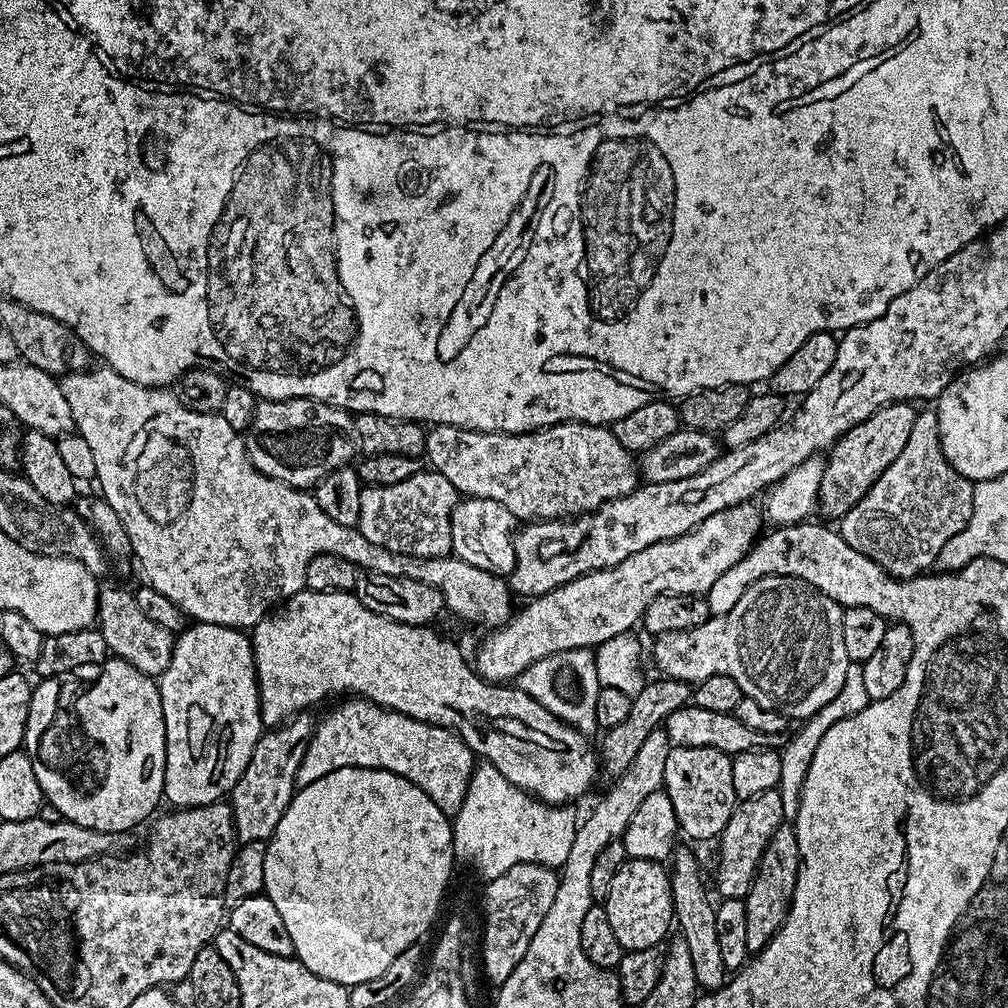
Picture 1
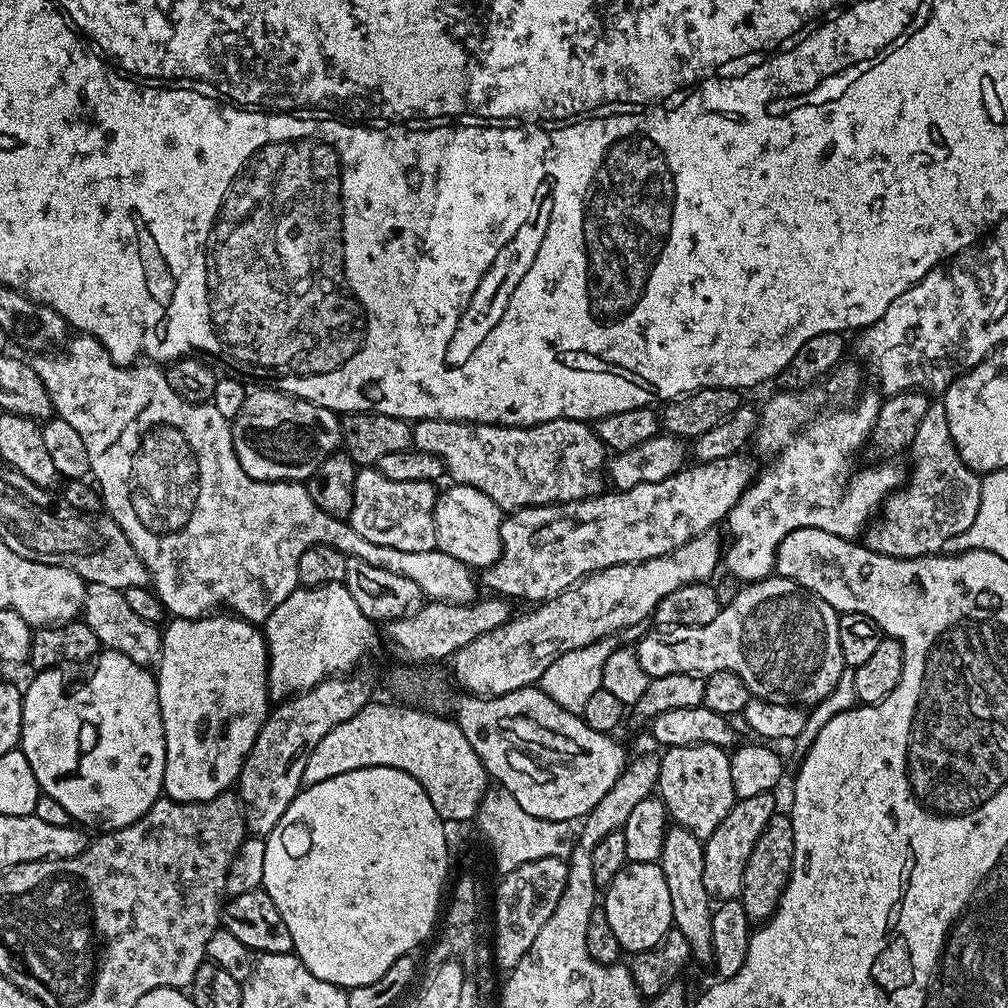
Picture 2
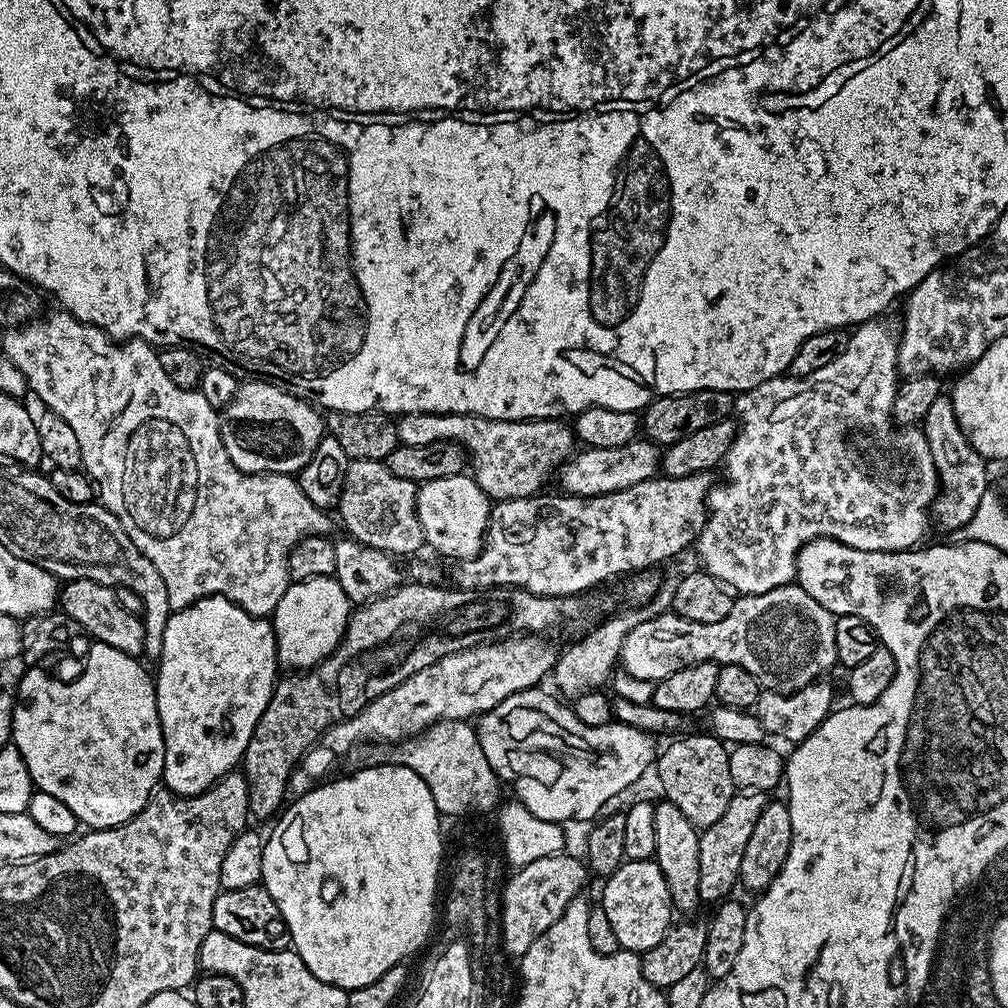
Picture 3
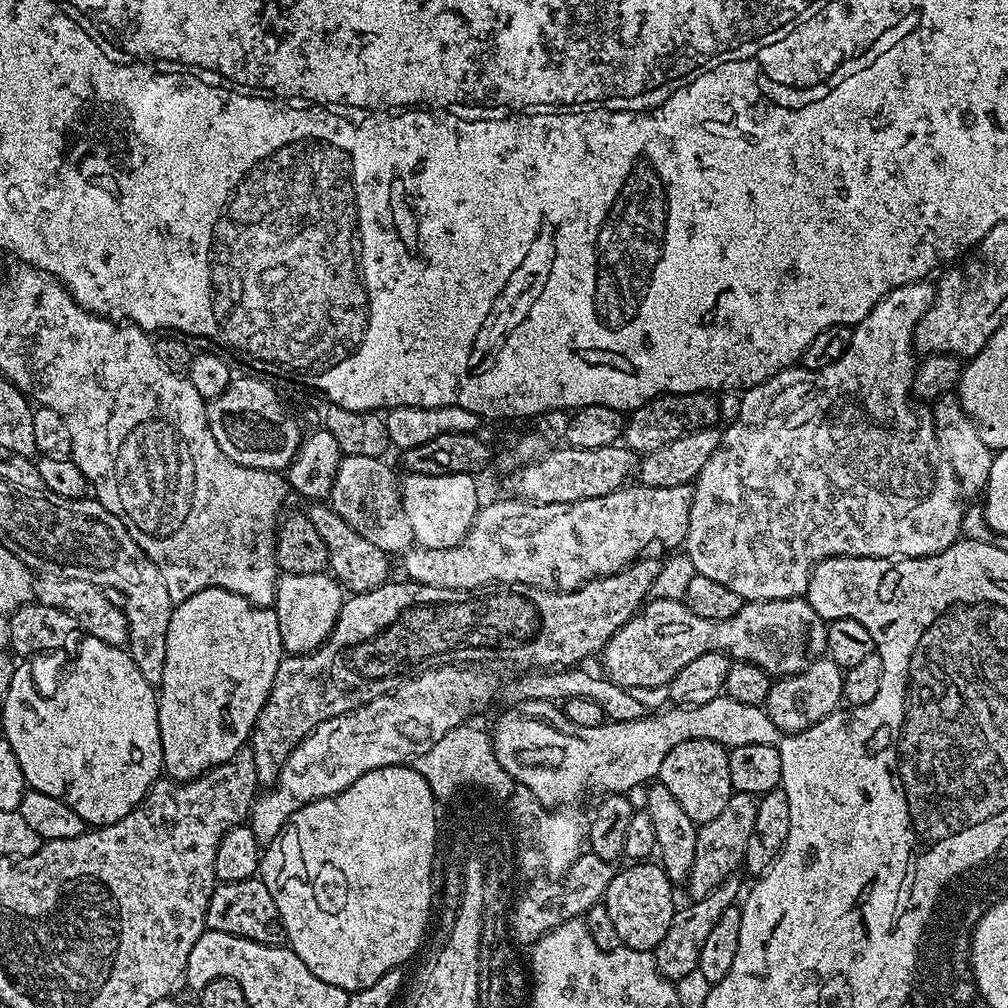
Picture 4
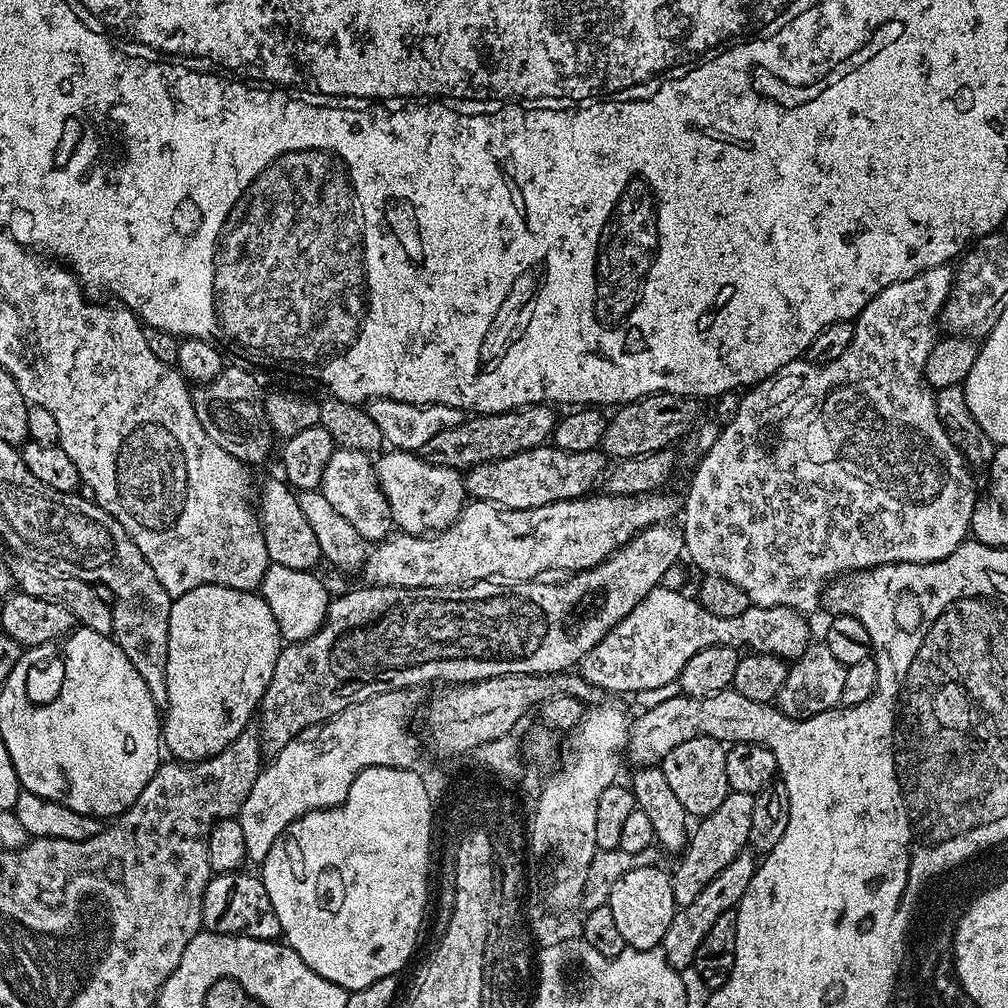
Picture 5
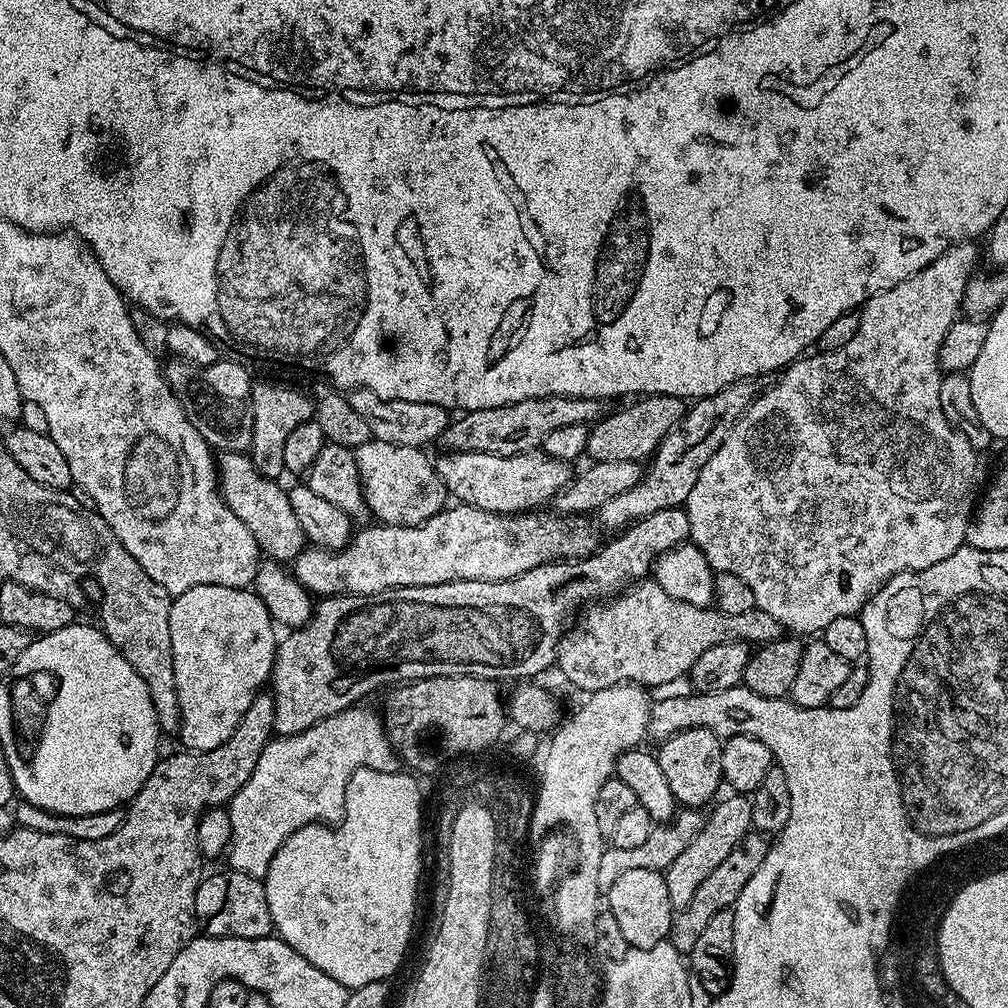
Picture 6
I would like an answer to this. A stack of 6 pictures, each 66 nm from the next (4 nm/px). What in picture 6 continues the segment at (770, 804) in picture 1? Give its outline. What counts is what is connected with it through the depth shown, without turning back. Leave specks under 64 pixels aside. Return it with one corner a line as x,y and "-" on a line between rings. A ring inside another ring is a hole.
728,794
725,800
717,799
710,811
702,830
698,832
698,838
694,838
694,842
690,842
690,846
686,846
686,850
682,850
682,854
678,854
678,858
674,858
663,873
668,902
673,909
679,910
689,904
698,886
702,886
702,881
728,857
738,842
742,842
747,832
753,831
752,801
747,795

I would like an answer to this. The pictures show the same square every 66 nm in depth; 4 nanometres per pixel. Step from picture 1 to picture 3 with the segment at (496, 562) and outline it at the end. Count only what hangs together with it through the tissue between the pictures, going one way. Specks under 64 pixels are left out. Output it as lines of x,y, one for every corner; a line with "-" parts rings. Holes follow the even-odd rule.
471,475
438,478
419,485
416,509
418,522
424,531
424,542
429,549
432,547
444,556
453,556
456,562
478,555
484,545
484,535
488,533
488,519
492,517
493,505

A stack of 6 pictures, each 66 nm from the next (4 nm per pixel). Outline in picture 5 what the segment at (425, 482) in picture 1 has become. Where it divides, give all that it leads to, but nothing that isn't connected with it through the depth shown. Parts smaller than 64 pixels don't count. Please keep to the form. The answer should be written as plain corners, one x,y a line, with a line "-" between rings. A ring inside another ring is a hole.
345,448
333,450
330,460
326,462
326,470
322,470
318,491
326,494
330,506
334,506
334,510
338,510
338,514
342,514
342,518
358,530
365,542
379,542
393,531
392,515
380,485
376,483
374,460
369,453

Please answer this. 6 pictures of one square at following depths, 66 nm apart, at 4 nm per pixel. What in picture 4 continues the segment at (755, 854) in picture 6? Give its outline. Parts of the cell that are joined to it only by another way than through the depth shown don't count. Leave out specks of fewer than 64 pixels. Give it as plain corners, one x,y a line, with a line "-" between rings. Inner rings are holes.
734,874
730,878
726,878
726,882
722,882
722,886
714,886
714,890
710,890
710,894
706,894
706,898
698,898
685,903
685,908
684,905
677,907
668,922
666,934
654,946
656,969
673,982
681,982
680,980
686,979
691,972
693,975
698,969
698,954
702,954
702,946
710,935
710,929
714,926
714,922
718,922
718,918
722,918
722,914
726,914
728,908
737,903
738,897
741,895
739,892
739,875

